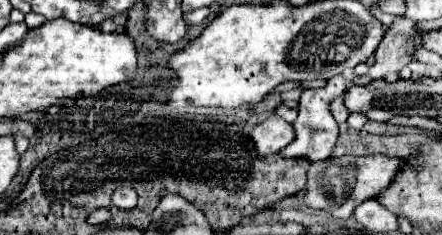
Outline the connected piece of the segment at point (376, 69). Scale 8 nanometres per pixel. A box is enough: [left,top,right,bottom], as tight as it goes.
[373,17,421,79]

